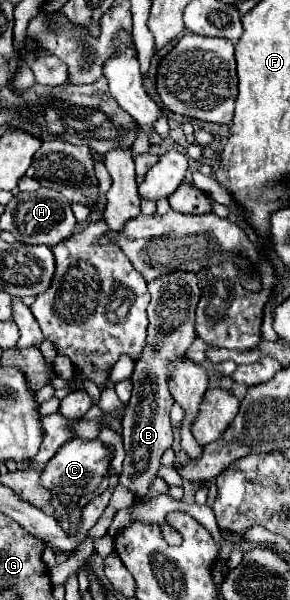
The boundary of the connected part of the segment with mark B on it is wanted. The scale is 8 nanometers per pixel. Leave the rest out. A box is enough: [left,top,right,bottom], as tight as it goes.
[120,272,200,500]

